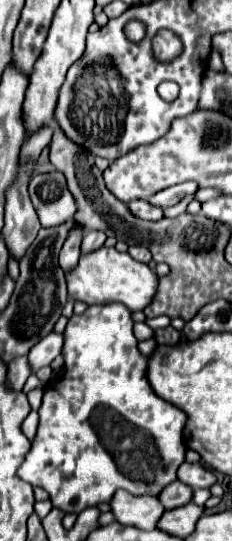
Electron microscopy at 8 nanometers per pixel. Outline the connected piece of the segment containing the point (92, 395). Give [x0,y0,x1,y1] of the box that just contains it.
[18,303,186,513]

